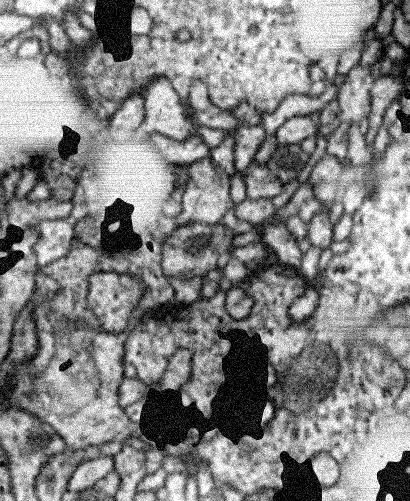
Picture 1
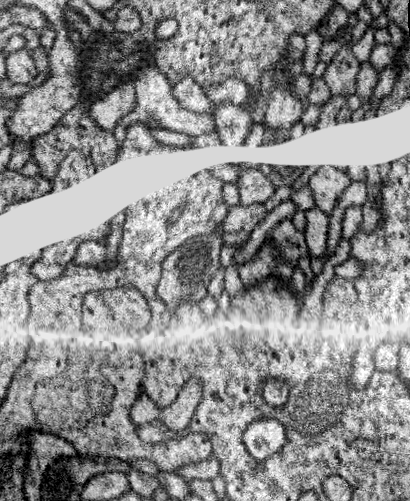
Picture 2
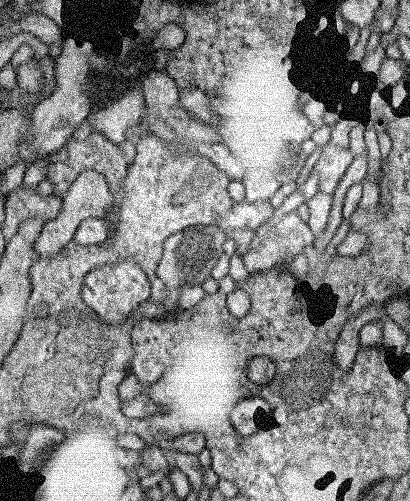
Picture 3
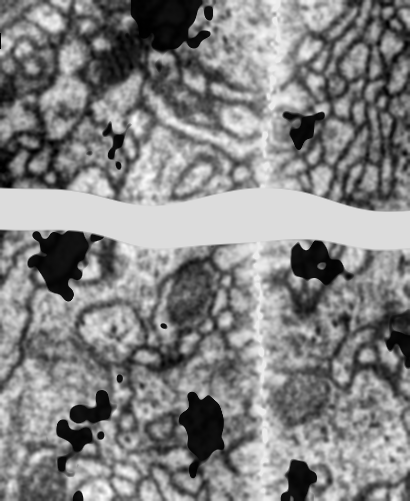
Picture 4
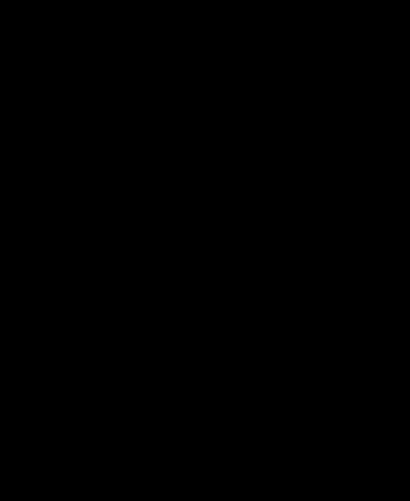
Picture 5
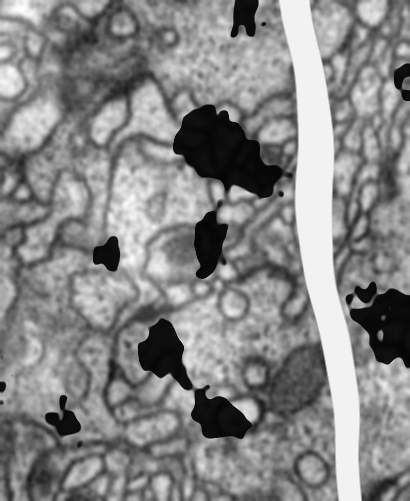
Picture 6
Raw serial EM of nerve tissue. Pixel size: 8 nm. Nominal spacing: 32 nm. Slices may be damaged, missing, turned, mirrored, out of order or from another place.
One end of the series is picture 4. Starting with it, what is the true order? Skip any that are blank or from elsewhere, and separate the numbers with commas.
4, 3, 2, 6, 1

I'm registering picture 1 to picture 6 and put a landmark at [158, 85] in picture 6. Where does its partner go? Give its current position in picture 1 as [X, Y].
[172, 83]

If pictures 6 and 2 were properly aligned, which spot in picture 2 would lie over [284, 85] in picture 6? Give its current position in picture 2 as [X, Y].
[285, 55]

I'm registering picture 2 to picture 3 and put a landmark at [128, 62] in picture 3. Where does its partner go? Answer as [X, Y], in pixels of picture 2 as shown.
[120, 58]

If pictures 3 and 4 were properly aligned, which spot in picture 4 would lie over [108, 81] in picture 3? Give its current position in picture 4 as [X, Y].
[111, 61]

